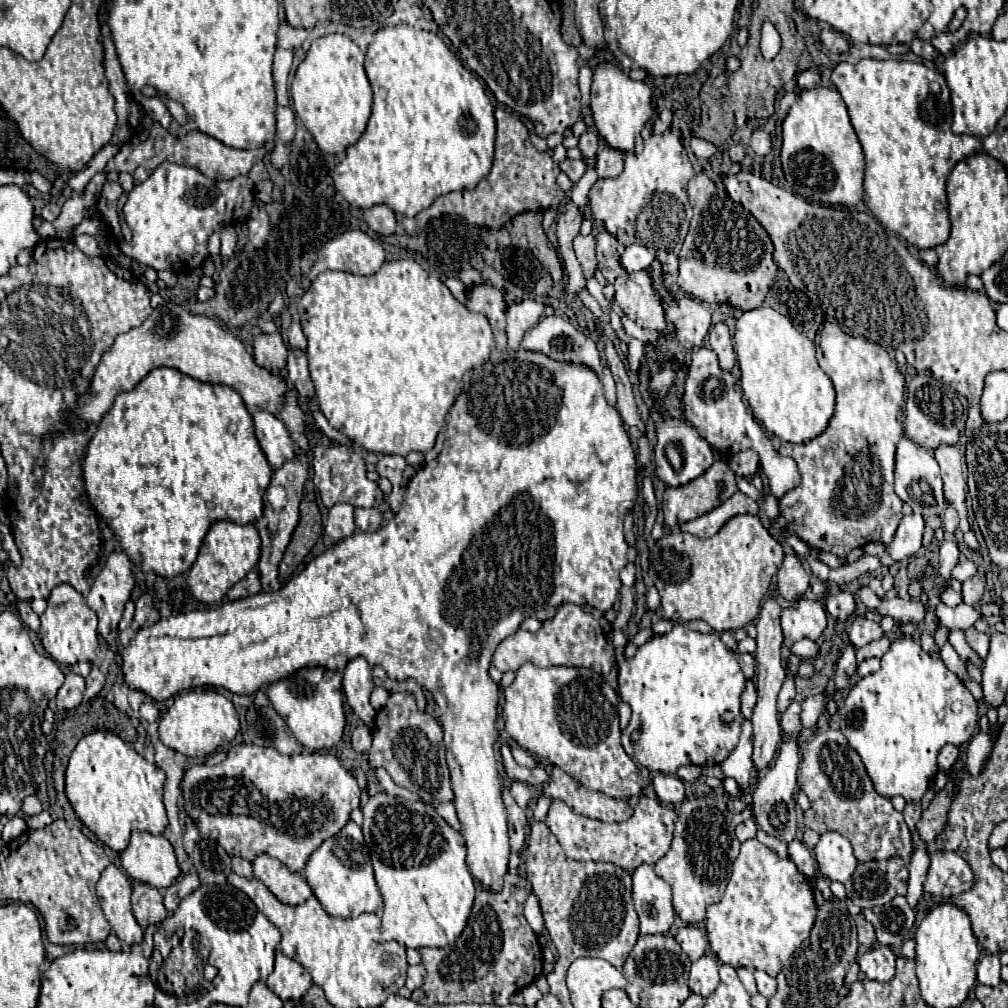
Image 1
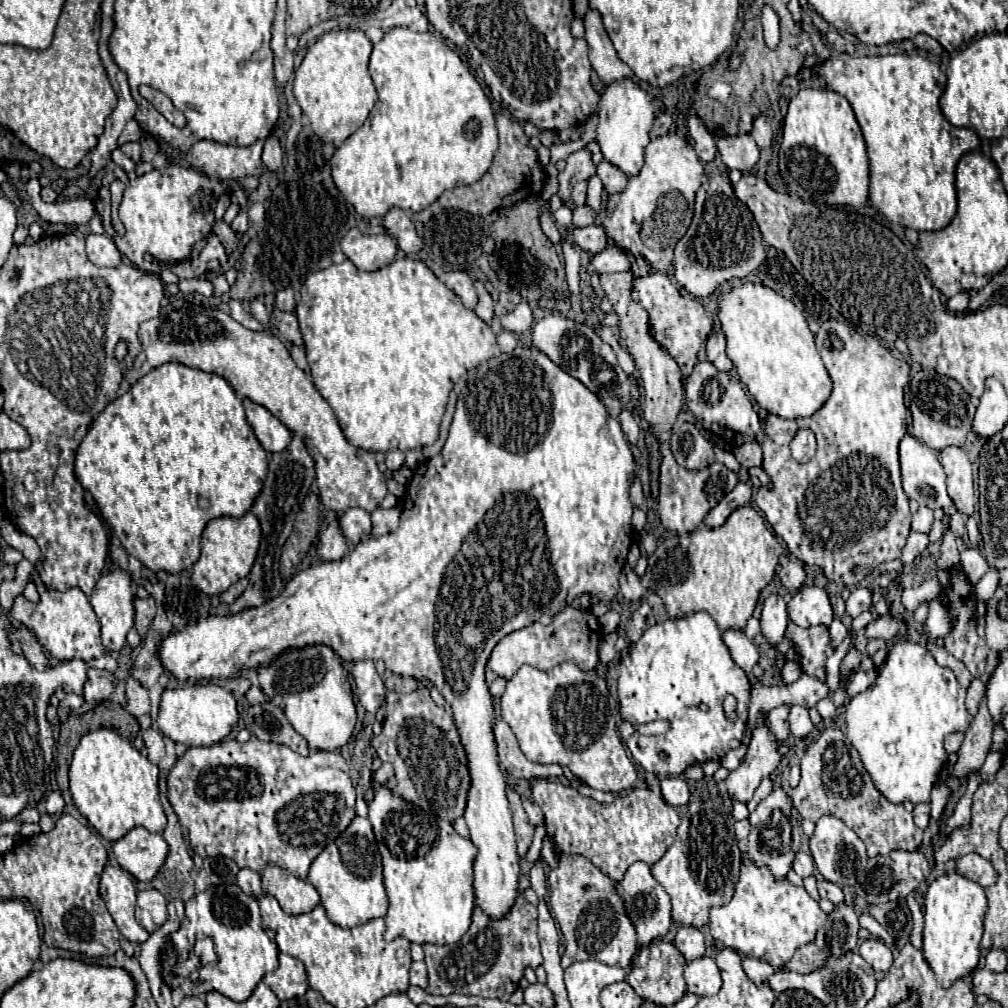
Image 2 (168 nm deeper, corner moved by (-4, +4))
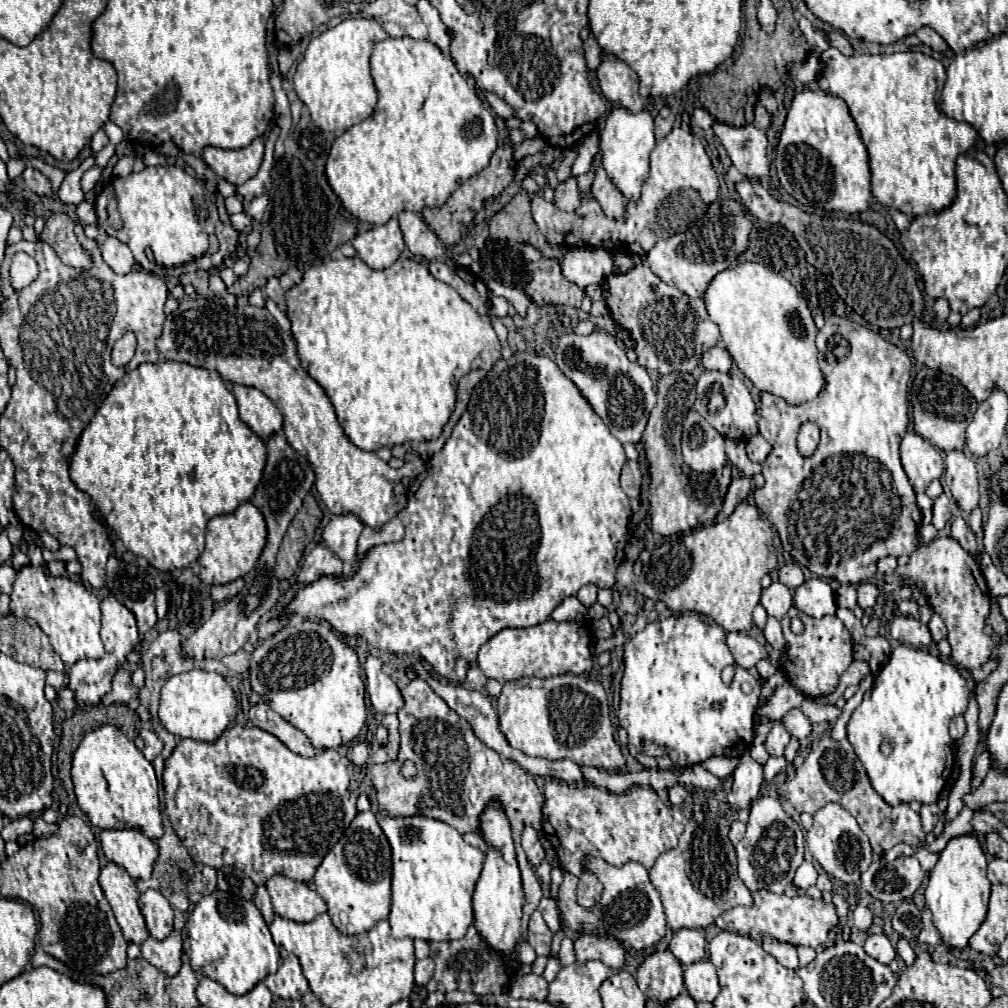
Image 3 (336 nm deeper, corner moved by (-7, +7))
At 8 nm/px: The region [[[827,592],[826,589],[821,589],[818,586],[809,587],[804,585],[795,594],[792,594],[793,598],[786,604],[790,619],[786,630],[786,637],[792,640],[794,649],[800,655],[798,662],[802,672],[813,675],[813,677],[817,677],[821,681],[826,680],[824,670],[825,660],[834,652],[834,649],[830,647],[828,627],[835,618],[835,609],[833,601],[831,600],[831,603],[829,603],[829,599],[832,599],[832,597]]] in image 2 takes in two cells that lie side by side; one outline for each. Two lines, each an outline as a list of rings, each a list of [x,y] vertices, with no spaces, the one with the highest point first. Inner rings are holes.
[[[804,585],[792,594],[792,599],[786,604],[790,622],[795,626],[806,628],[813,626],[829,627],[835,618],[834,603],[826,589],[818,586]]]
[[[790,622],[786,637],[792,640],[794,649],[800,655],[798,662],[802,672],[825,681],[825,660],[834,652],[834,649],[830,647],[828,628],[824,626],[802,628]]]

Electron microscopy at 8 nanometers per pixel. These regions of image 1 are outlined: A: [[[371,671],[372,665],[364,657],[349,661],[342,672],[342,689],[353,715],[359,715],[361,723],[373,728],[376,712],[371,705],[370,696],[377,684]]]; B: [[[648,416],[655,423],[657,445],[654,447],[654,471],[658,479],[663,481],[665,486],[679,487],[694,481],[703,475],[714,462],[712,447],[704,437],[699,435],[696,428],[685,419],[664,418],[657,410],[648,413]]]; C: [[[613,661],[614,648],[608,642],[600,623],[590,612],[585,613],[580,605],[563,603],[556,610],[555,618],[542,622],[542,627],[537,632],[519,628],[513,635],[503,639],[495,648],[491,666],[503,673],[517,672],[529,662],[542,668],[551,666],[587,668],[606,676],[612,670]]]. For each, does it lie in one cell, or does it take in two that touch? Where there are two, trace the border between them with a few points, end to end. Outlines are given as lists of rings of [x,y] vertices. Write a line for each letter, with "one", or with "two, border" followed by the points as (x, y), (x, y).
A: one
B: one
C: one

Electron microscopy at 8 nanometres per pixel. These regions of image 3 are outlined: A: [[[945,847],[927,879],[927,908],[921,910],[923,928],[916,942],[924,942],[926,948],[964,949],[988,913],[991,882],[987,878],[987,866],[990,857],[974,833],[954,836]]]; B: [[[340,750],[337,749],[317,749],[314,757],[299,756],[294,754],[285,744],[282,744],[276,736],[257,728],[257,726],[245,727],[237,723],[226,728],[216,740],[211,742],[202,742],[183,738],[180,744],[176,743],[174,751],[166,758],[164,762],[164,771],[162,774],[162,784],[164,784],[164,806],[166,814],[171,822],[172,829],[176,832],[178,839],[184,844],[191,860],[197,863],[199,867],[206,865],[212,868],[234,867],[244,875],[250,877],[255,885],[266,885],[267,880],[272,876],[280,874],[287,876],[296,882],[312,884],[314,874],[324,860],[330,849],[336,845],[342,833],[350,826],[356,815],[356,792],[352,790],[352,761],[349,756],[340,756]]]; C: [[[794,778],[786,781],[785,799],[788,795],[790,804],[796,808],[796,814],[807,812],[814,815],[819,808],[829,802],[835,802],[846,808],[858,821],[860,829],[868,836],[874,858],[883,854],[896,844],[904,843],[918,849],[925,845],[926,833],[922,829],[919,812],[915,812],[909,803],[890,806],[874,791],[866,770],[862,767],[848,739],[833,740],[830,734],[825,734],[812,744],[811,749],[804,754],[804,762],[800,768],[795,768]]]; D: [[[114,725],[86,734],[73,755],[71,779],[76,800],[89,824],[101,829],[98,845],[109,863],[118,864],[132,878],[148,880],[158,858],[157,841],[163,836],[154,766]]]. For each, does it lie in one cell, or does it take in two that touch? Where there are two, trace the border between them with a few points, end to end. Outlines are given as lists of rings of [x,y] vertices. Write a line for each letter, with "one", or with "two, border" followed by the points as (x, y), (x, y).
A: two, border (927, 908), (935, 927), (939, 931), (943, 945)
B: one
C: one
D: two, border (101, 830), (137, 828), (156, 841)

